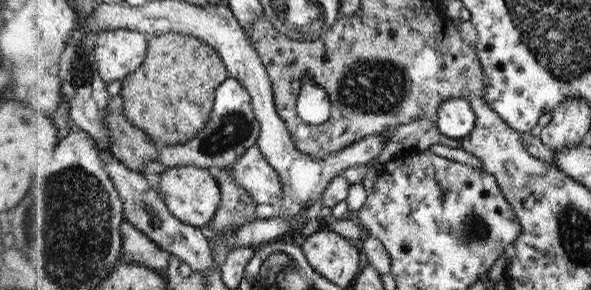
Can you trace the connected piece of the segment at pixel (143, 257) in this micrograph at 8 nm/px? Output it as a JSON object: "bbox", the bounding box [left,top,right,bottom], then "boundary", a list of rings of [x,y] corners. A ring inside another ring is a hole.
{"bbox":[123,220,171,273],"boundary":[[[126,220],[123,226],[125,249],[123,259],[145,264],[151,269],[167,273],[171,253],[161,248],[144,231],[141,231],[131,220]]]}

